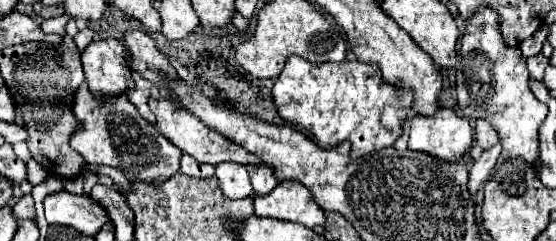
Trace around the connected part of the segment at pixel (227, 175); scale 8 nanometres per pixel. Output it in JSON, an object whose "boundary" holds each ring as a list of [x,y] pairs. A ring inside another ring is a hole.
{"boundary":[[[222,162],[216,166],[214,174],[220,182],[220,190],[228,198],[248,198],[252,194],[252,184],[244,166],[234,162]]]}

